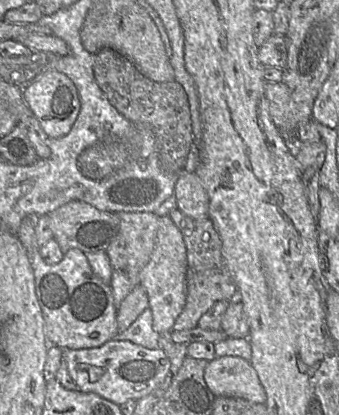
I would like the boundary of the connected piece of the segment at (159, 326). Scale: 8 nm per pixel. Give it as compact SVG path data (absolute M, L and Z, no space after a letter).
M161 216L154 250L139 276L139 285L146 290L148 295L148 307L152 311L152 327L159 334L168 334L173 330L174 323L184 308L186 272L186 245L182 233L169 216Z

